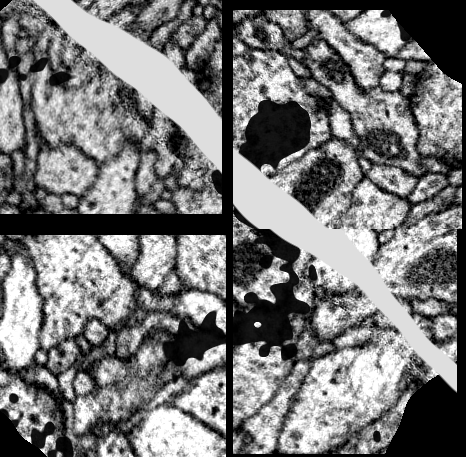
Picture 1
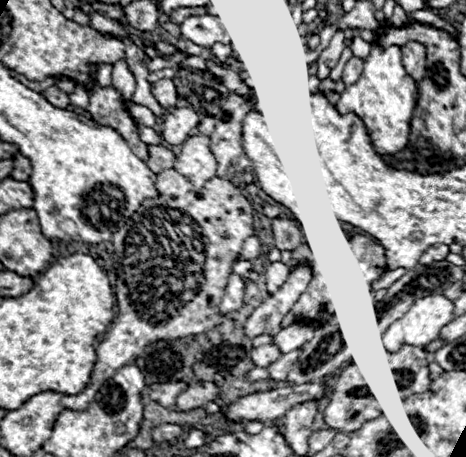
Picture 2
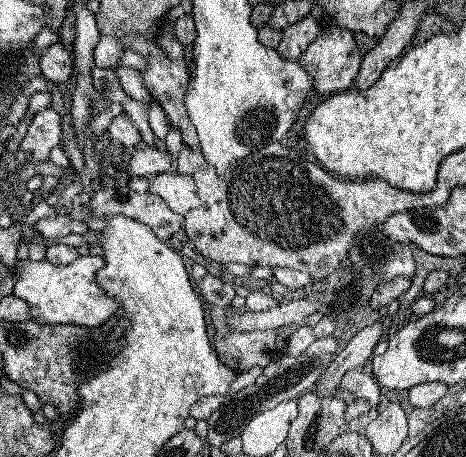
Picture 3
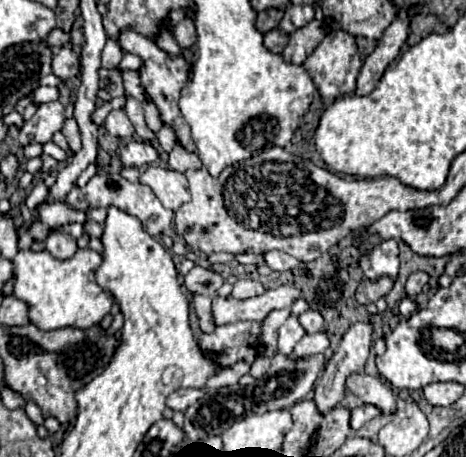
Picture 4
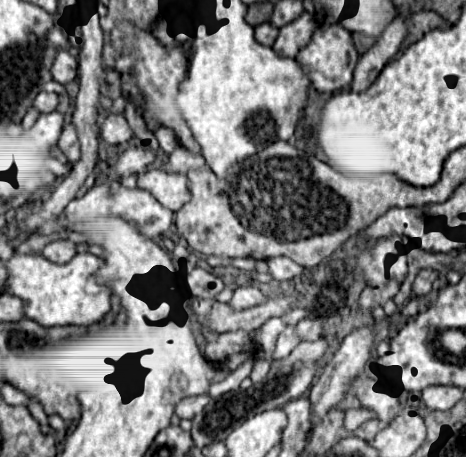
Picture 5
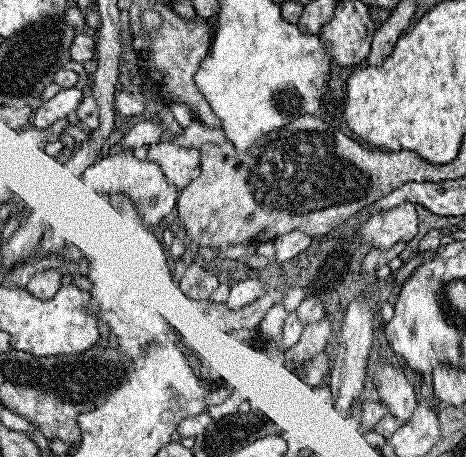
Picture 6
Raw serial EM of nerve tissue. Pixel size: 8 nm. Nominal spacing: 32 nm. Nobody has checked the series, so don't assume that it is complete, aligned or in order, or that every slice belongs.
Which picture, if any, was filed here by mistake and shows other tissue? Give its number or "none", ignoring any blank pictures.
1

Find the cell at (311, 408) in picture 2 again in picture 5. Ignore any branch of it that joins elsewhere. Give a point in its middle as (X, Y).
(380, 399)

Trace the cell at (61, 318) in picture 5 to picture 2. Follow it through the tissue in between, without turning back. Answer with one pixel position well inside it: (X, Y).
(385, 94)

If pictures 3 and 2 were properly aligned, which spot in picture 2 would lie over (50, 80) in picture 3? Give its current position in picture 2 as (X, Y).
(157, 16)

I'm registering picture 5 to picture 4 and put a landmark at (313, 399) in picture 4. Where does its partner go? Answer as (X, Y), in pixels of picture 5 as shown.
(309, 398)

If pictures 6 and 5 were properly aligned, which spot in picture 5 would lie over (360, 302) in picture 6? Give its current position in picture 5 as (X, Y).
(356, 337)

